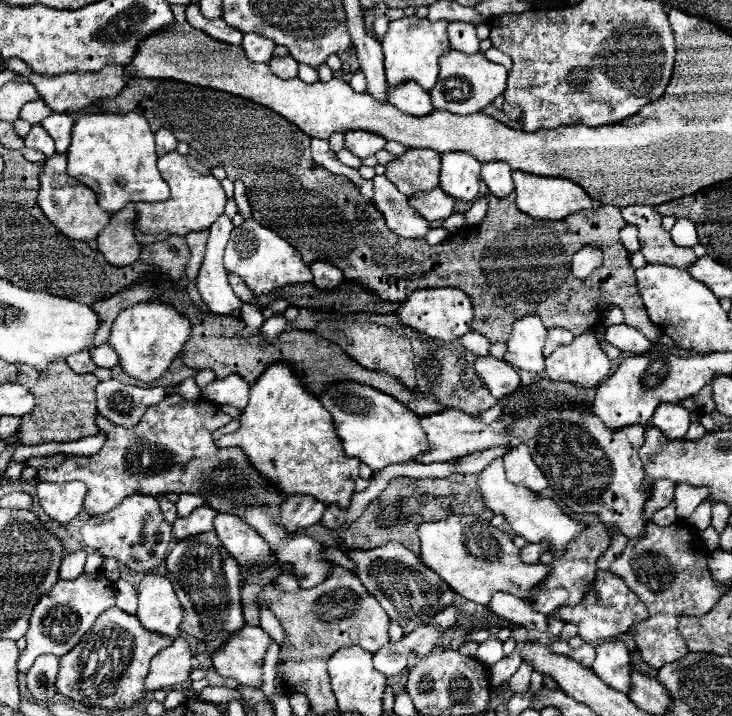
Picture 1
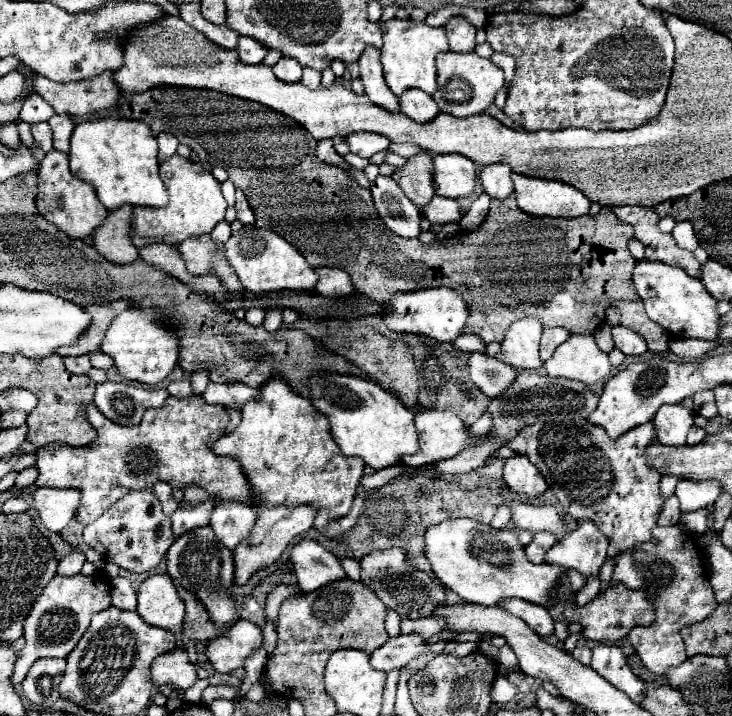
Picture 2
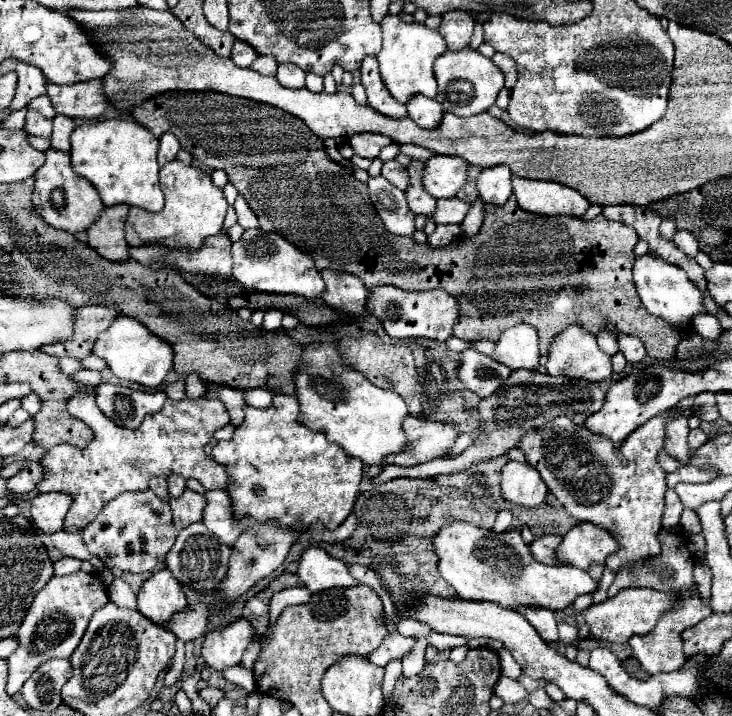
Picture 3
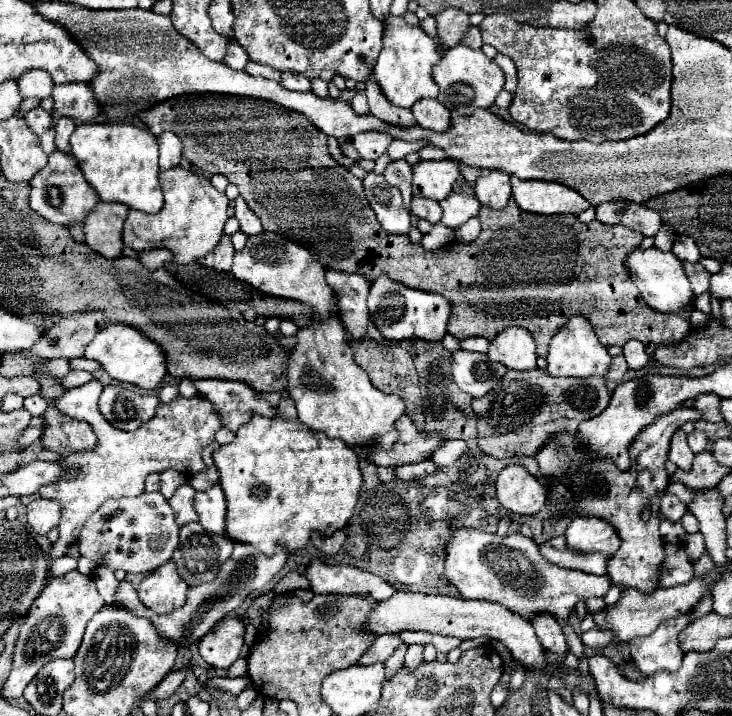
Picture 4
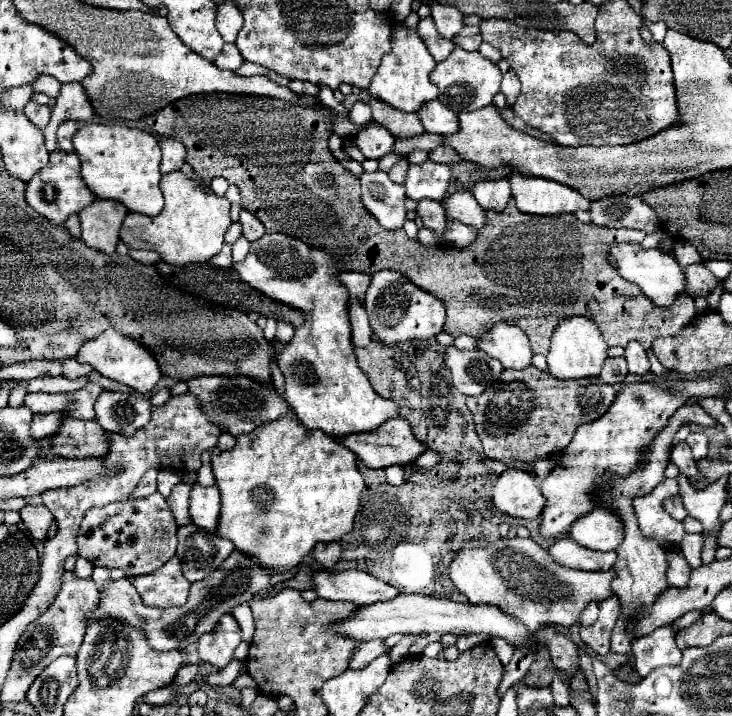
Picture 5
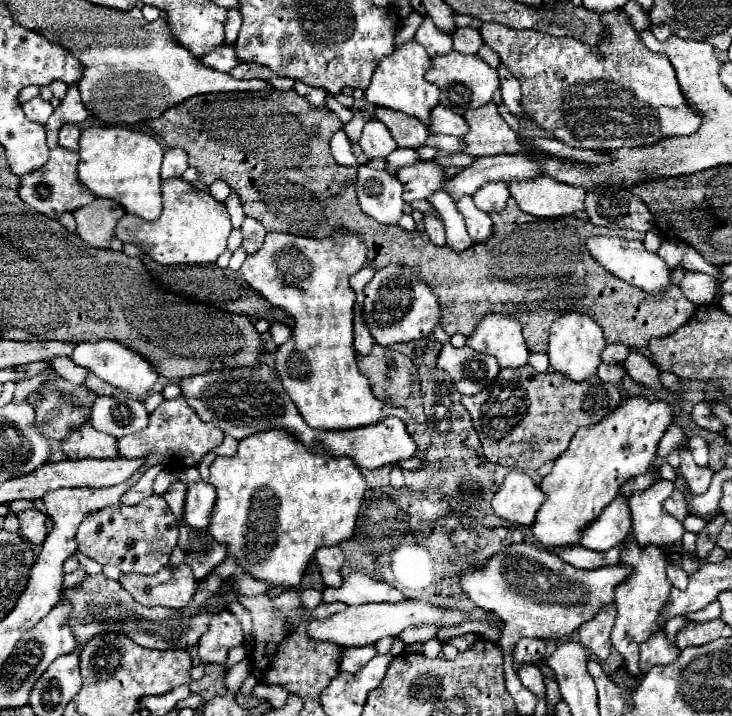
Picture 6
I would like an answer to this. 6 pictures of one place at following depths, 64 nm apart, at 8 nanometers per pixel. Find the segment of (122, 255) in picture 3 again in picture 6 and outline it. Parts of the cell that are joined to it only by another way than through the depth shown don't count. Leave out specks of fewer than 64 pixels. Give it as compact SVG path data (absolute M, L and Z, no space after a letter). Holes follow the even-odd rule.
M96 198L92 204L78 208L74 212L78 224L78 236L94 248L110 248L110 240L114 238L114 230L118 220L126 214L126 210L114 202Z

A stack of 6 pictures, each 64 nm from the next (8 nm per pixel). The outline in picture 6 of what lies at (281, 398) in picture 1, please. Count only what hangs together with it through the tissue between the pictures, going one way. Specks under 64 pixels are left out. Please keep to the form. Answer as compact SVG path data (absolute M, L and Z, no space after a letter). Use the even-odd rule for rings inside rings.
M272 428L266 432L246 436L238 442L238 452L234 456L230 456L230 458L216 456L216 460L210 464L210 482L216 486L216 508L212 512L212 524L208 524L208 532L212 534L212 538L228 544L228 556L240 560L240 564L244 564L244 570L252 572L252 576L262 578L274 586L292 586L292 588L300 584L308 562L312 560L314 552L320 546L336 546L338 542L352 538L354 524L356 524L358 510L360 510L360 502L362 502L362 496L366 490L366 480L350 456L332 456L322 446L316 446L314 450L310 450L286 428Z

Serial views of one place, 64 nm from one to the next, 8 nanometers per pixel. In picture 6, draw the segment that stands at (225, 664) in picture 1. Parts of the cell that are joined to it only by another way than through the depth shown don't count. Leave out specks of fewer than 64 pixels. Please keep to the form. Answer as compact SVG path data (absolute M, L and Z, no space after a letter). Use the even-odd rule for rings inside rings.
M224 610L212 618L208 632L200 636L200 642L196 648L198 648L198 656L202 662L224 666L228 660L230 648L242 642L244 642L244 634L236 616Z

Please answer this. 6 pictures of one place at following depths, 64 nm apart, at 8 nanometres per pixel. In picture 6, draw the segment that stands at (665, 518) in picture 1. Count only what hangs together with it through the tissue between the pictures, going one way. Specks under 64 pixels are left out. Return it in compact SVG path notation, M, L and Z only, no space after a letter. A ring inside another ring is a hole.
M678 490L664 502L664 510L666 510L670 516L674 516L676 520L680 520L680 522L688 516L688 510L684 508L684 496L680 496Z

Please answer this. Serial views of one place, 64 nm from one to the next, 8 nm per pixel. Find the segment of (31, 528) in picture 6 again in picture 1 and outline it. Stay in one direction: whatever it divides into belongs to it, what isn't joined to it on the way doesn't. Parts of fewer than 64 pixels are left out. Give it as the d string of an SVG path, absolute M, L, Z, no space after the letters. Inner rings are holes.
M38 482L38 498L48 516L68 524L84 506L88 488L84 482Z

